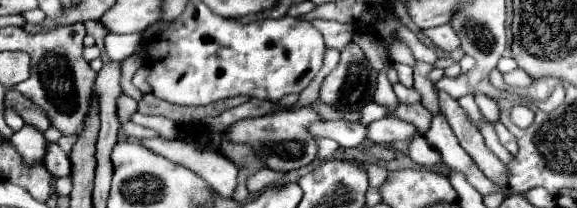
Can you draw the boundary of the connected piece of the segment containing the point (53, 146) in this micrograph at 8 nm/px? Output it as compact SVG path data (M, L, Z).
M47 142L43 164L45 164L47 170L49 170L51 174L55 174L55 176L69 176L69 174L71 174L71 160L69 160L69 156L59 148L57 142Z

